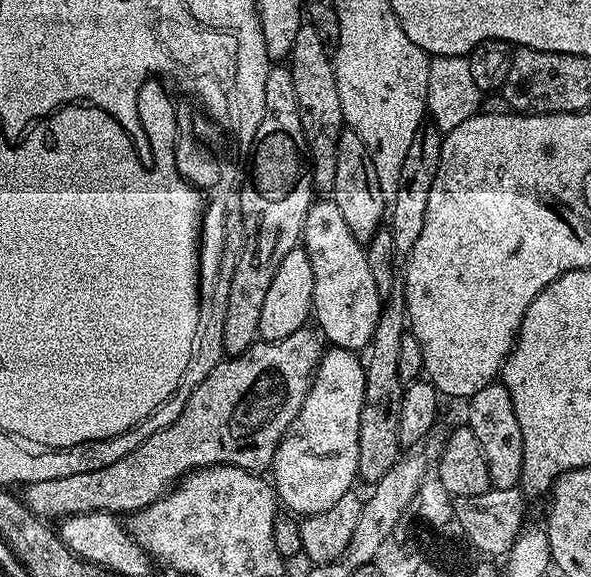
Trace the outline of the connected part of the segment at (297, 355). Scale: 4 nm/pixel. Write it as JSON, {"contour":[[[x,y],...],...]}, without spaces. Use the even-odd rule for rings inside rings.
{"contour":[[[308,325],[299,327],[294,333],[290,333],[290,337],[253,343],[252,347],[246,349],[241,355],[233,355],[225,358],[224,362],[219,363],[206,377],[206,381],[202,381],[198,385],[198,389],[194,389],[190,393],[190,401],[186,401],[186,409],[182,409],[182,413],[178,413],[178,421],[174,421],[166,429],[158,429],[158,433],[154,433],[154,437],[146,437],[146,441],[142,441],[142,445],[138,445],[138,449],[134,449],[134,453],[126,453],[126,457],[121,457],[118,461],[114,461],[114,465],[106,465],[94,473],[77,473],[74,477],[58,477],[54,481],[25,483],[22,487],[22,491],[24,491],[24,495],[22,494],[24,506],[29,507],[37,517],[45,521],[53,521],[52,519],[63,521],[70,515],[85,515],[91,511],[109,511],[112,515],[124,517],[124,514],[127,516],[129,513],[141,511],[143,507],[148,507],[155,499],[161,499],[185,475],[197,471],[199,467],[213,467],[221,463],[222,465],[234,465],[238,469],[246,469],[247,471],[255,471],[257,473],[267,472],[271,468],[272,458],[278,449],[278,445],[284,440],[285,435],[292,430],[292,422],[298,417],[298,413],[302,409],[302,401],[306,401],[306,393],[312,387],[316,368],[320,366],[320,356],[324,354],[325,350],[326,343],[319,330],[313,329]]]}

